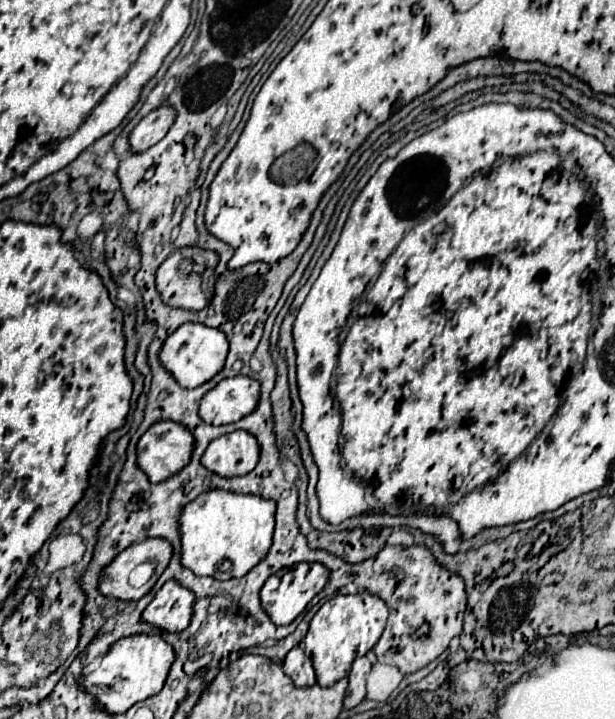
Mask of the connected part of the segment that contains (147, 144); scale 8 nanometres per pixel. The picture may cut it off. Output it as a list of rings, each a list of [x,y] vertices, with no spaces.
[[[159,106],[155,108],[153,112],[149,112],[137,126],[135,130],[131,132],[129,136],[129,142],[131,142],[131,148],[135,152],[141,152],[141,150],[147,150],[151,148],[153,144],[157,144],[171,128],[171,124],[175,122],[175,108],[173,106]]]

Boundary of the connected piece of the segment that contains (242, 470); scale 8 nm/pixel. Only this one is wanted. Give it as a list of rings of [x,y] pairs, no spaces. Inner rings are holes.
[[[231,432],[207,446],[201,464],[217,476],[235,478],[251,472],[259,462],[259,456],[261,448],[255,436],[249,432]]]

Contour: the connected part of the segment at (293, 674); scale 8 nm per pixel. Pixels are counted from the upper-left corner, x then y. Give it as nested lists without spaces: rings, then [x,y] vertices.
[[[295,646],[283,660],[283,672],[293,680],[295,686],[313,686],[315,684],[315,670],[311,660],[303,654],[299,646]]]

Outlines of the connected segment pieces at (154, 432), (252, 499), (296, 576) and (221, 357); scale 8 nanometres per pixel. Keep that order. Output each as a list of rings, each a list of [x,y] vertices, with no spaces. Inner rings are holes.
[[[157,422],[153,424],[139,440],[137,444],[137,464],[139,468],[143,468],[143,472],[147,472],[149,480],[153,484],[163,482],[175,474],[179,474],[189,462],[191,462],[191,454],[195,450],[195,438],[193,434],[179,422]]]
[[[209,490],[197,496],[179,518],[181,526],[181,564],[197,576],[211,576],[215,580],[241,578],[251,572],[273,544],[275,528],[275,500],[251,494],[235,494],[225,490]]]
[[[299,562],[291,568],[283,568],[275,572],[261,590],[261,604],[267,616],[271,618],[271,622],[277,626],[291,624],[313,600],[313,596],[317,596],[323,590],[323,586],[329,582],[329,574],[331,570],[319,562]]]
[[[187,322],[187,324],[179,326],[165,340],[159,356],[161,356],[163,366],[177,378],[177,382],[181,386],[197,388],[197,386],[209,382],[217,372],[223,370],[227,352],[229,352],[229,344],[227,344],[227,338],[223,332],[219,332],[217,328],[197,324],[197,322]]]

